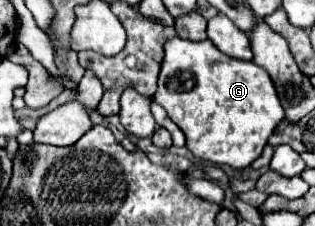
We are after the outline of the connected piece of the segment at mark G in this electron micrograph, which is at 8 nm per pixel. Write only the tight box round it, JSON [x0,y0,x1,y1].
[153,37,285,169]

